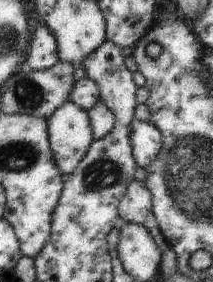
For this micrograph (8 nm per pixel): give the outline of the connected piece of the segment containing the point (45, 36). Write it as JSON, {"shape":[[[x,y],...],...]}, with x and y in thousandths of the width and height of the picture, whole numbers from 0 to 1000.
{"shape":[[[197,82],[174,89],[169,110],[146,121],[141,167],[122,220],[108,238],[122,248],[202,252],[254,238],[272,223],[272,160],[244,110]]]}

